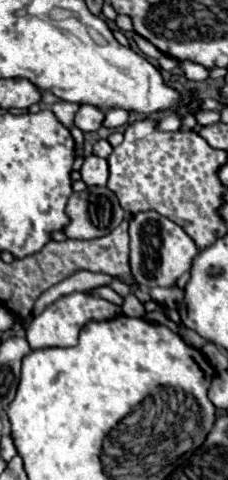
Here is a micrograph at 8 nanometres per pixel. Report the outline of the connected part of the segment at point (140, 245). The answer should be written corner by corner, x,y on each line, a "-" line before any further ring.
137,212
129,222
131,236
131,272
135,280
145,288
155,286
175,286
177,278
191,268
193,258
199,254
187,232
173,224
159,212

